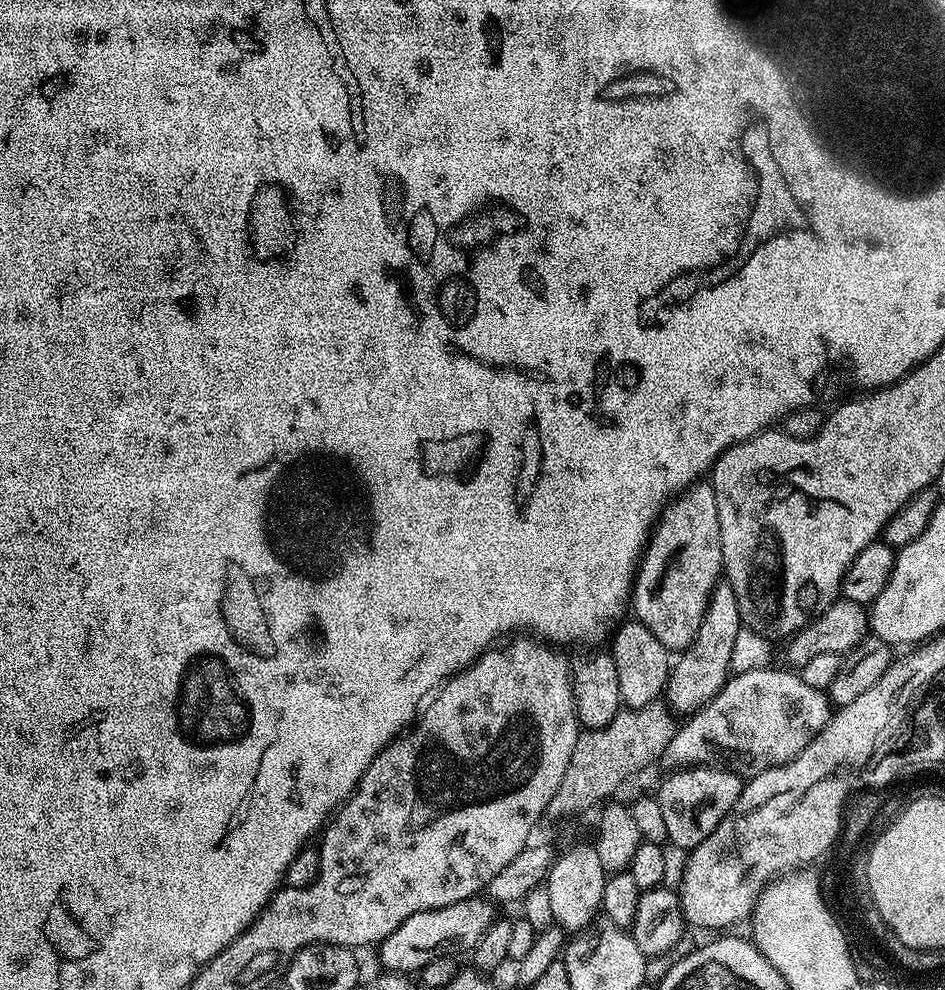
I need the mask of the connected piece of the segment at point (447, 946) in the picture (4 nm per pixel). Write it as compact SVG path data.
M472 896L469 900L454 902L450 906L442 906L438 910L422 910L418 914L410 914L394 934L390 934L380 945L380 964L385 973L399 972L401 974L419 973L426 962L434 962L434 958L443 956L463 957L471 953L472 947L486 934L492 921L497 919L493 901L480 896Z

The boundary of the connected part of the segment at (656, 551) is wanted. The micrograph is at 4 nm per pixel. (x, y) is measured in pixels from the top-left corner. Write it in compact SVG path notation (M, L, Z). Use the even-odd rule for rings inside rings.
M697 482L693 484L692 487L681 492L679 496L675 497L675 499L669 503L668 507L660 513L656 527L653 528L652 534L648 538L644 554L640 557L640 566L636 569L636 579L632 582L630 608L634 613L635 619L639 620L642 626L646 626L646 630L650 630L650 634L654 634L654 638L658 638L658 642L662 642L662 646L668 649L669 653L679 654L683 652L685 648L689 648L694 642L694 638L698 634L698 628L702 626L702 620L706 614L706 606L710 602L712 591L716 589L717 583L721 579L723 567L722 542L720 541L720 531L718 530L718 502L714 498L714 490L712 489L711 483Z

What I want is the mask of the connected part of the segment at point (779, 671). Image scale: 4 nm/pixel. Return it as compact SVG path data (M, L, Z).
M776 667L755 668L754 670L746 670L745 672L737 672L729 675L727 682L722 686L722 690L718 690L715 698L706 707L699 708L696 712L691 713L685 719L688 721L685 724L683 721L677 727L674 738L670 738L666 750L663 751L660 759L661 765L664 764L666 766L665 769L668 770L679 770L693 766L715 766L718 768L727 768L730 772L737 772L741 778L751 778L757 776L760 772L765 772L768 768L776 768L780 764L788 764L795 756L802 754L802 750L806 750L806 746L826 726L826 722L831 718L834 711L834 705L824 692L814 690L814 686L806 686L806 682L802 682L802 678L795 671L789 670L787 667L784 667L785 669Z

